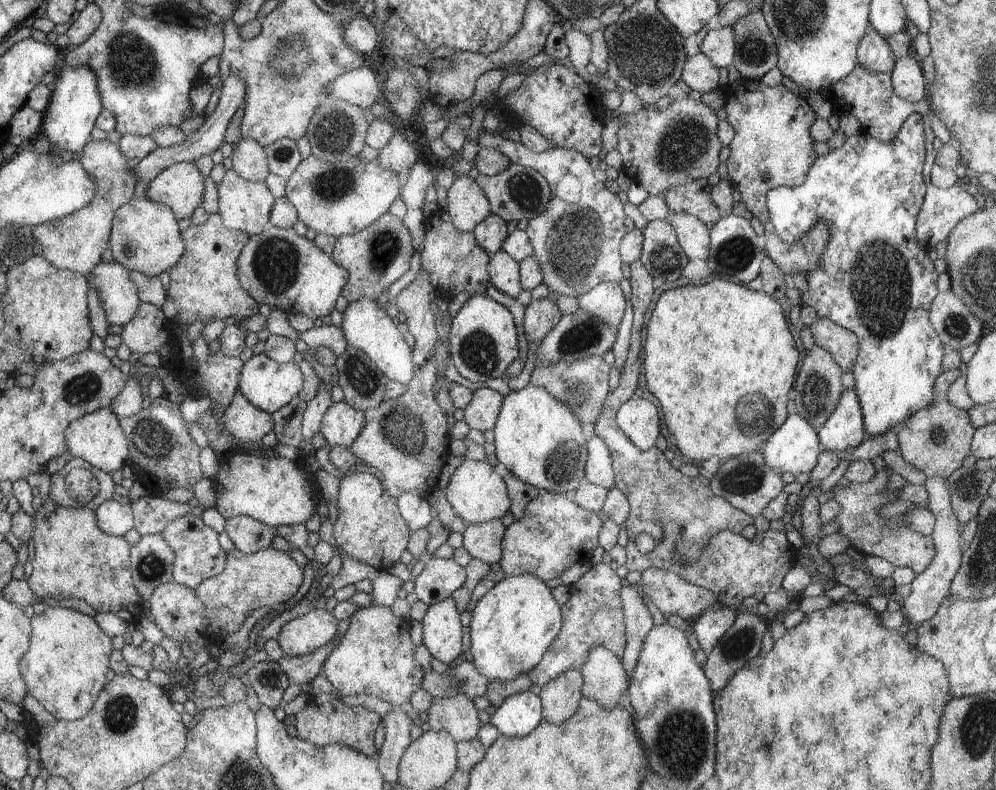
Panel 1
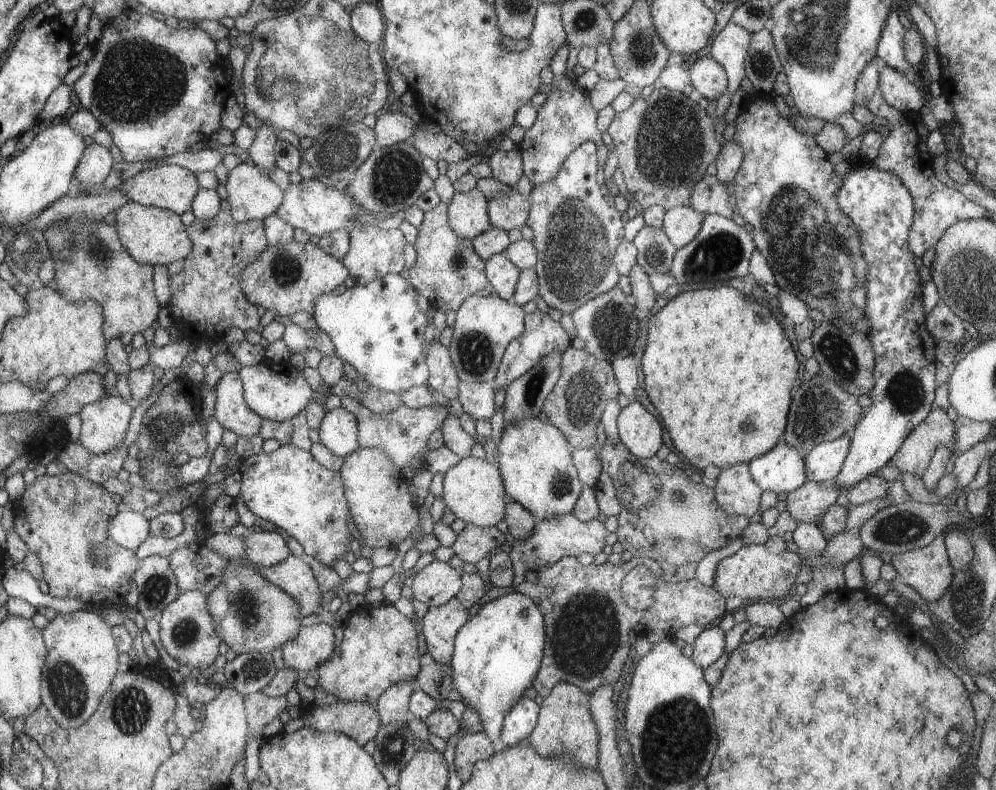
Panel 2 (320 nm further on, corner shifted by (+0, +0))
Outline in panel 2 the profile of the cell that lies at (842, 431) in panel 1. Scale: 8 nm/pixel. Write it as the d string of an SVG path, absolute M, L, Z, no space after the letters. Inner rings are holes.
M842 435L833 441L815 446L803 459L808 481L828 483L841 471L849 451L850 436Z

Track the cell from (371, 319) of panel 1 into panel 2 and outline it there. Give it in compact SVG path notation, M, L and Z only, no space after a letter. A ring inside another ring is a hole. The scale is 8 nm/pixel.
M390 273L365 285L354 285L337 293L320 295L315 302L313 317L335 346L334 352L349 362L358 376L370 386L387 393L402 394L412 387L426 385L428 369L424 362L424 328L428 324L426 314L418 308L418 290L410 286L400 273Z

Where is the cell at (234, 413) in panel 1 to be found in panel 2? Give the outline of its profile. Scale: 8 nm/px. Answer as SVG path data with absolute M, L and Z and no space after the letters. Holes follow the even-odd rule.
M224 373L215 388L216 420L237 436L259 434L264 418L254 412L243 396L243 379L239 373Z

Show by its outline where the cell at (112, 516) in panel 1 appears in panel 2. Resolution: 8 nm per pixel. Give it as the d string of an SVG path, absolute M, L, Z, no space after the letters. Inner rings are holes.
M123 508L110 522L110 535L117 545L135 552L150 536L149 520Z

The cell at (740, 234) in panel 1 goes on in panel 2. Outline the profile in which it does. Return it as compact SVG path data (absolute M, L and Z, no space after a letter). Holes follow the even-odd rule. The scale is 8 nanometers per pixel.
M707 214L702 221L698 234L688 244L675 252L668 275L676 284L690 282L718 282L730 280L736 276L746 276L750 257L756 248L753 236L743 226L738 225L730 217Z

